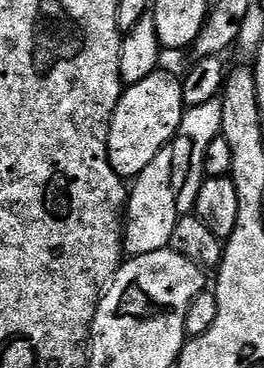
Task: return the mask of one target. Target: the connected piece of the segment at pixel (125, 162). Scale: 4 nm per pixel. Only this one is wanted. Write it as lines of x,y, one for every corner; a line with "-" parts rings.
156,71
148,75
148,79
140,79
140,83
129,86
118,100
114,118
110,120
110,138
108,139
108,155
118,176
123,179
136,179
146,170
148,163
160,155
162,148
178,134
182,122
184,106
182,104
182,82
170,73

